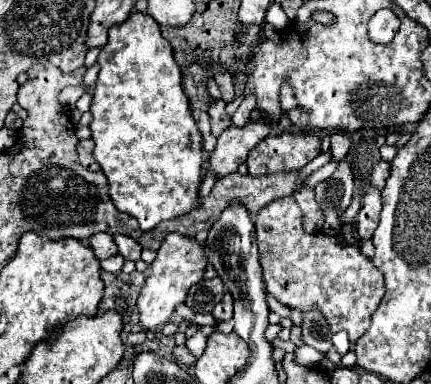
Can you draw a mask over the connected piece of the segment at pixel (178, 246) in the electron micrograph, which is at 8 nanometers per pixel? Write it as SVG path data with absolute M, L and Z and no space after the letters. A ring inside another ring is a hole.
M170 233L162 247L156 253L156 259L148 271L146 283L142 287L142 293L138 297L138 309L140 309L140 325L142 327L158 327L168 323L170 315L174 313L174 307L182 303L194 283L198 283L204 277L208 259L204 253L204 247L196 241L196 237Z

